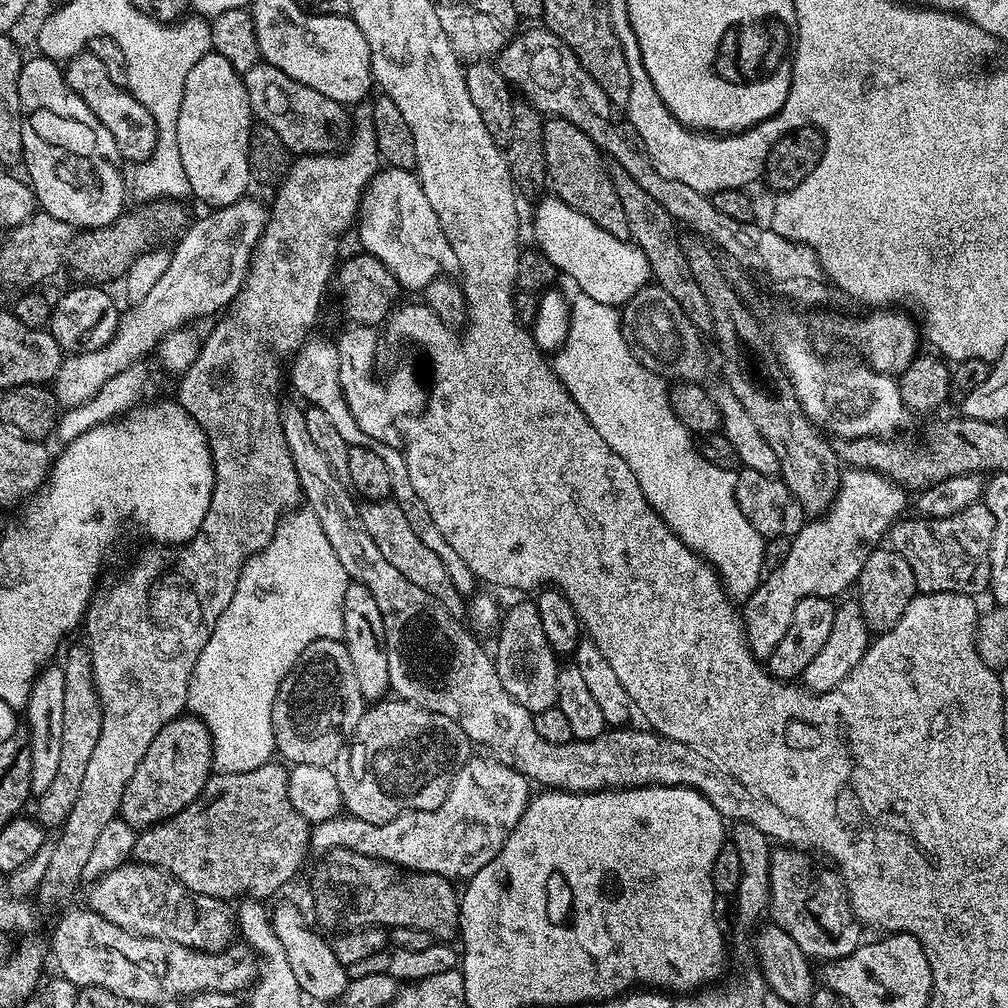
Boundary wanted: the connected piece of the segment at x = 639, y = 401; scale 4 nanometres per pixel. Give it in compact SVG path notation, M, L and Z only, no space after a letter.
M577 291L575 295L570 300L568 336L554 356L556 376L566 386L570 398L578 404L578 410L582 410L582 414L590 420L590 426L594 426L594 430L602 434L606 446L610 446L610 450L614 450L614 454L618 454L618 458L622 458L622 462L630 466L646 502L664 519L666 526L670 526L672 533L689 550L698 553L715 568L724 591L733 601L747 600L748 595L756 589L752 585L752 576L760 576L750 570L766 568L766 561L765 558L752 556L750 550L732 536L758 534L758 530L754 530L754 526L746 522L742 510L738 510L738 502L734 498L736 472L720 470L700 456L693 433L674 414L669 385L664 385L651 372L651 367L641 363L637 353L626 342L620 329L620 312L613 305L594 302L594 298L582 291Z

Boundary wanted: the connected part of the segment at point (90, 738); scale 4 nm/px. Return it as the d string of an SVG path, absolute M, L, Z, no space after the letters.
M87 643L72 644L63 653L64 685L66 699L62 702L62 751L58 762L58 771L52 779L50 790L35 801L35 819L46 830L59 829L66 822L74 802L78 802L78 793L82 791L82 781L86 774L86 765L94 755L94 745L98 743L98 734L102 732L102 706L94 682L92 653Z

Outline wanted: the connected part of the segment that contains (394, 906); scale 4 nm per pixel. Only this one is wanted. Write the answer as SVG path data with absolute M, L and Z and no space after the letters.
M331 848L319 857L312 872L312 904L316 907L316 920L324 928L351 930L369 926L383 926L385 929L414 928L426 930L438 940L453 941L459 933L460 903L455 885L444 876L429 872L411 873L401 870L387 860L378 860L355 852L353 848Z

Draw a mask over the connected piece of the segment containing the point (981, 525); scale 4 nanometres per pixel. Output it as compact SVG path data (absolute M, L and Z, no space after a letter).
M985 504L966 506L950 517L915 519L901 518L892 525L890 547L902 554L910 570L914 570L917 589L921 593L962 594L973 598L979 597L979 592L987 593L992 582L988 555L994 538L994 514L990 514Z

